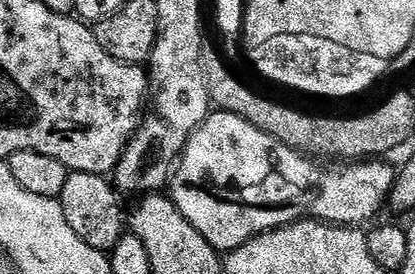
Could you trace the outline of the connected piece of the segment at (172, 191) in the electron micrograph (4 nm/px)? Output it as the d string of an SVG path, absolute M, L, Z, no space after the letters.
M212 111L195 128L193 135L187 138L187 145L183 148L183 155L179 158L174 174L169 182L169 196L181 211L181 215L185 215L185 219L189 219L189 223L193 223L193 227L197 227L197 231L201 231L203 238L220 254L226 255L234 251L237 247L249 243L249 239L253 239L257 235L291 225L295 221L323 221L326 225L345 225L348 227L363 227L366 226L366 221L372 220L371 222L374 222L376 220L374 217L382 211L383 205L385 209L385 206L388 204L391 188L397 178L396 166L386 165L383 161L386 160L363 159L358 163L335 163L332 164L335 165L332 169L326 169L323 166L326 164L301 154L295 149L290 149L288 145L282 145L277 139L265 135L265 131L253 127L253 123L249 123L232 113Z

